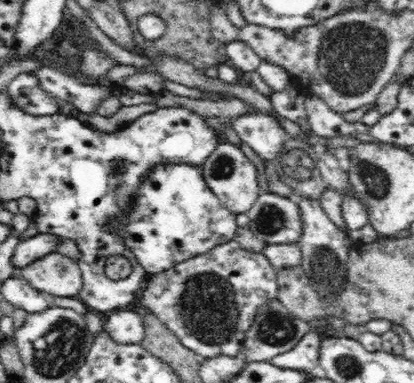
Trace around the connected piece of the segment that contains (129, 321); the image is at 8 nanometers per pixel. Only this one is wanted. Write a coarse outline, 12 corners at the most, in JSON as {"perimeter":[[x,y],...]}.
{"perimeter":[[131,310],[104,315],[104,330],[119,344],[141,344],[144,320]]}

